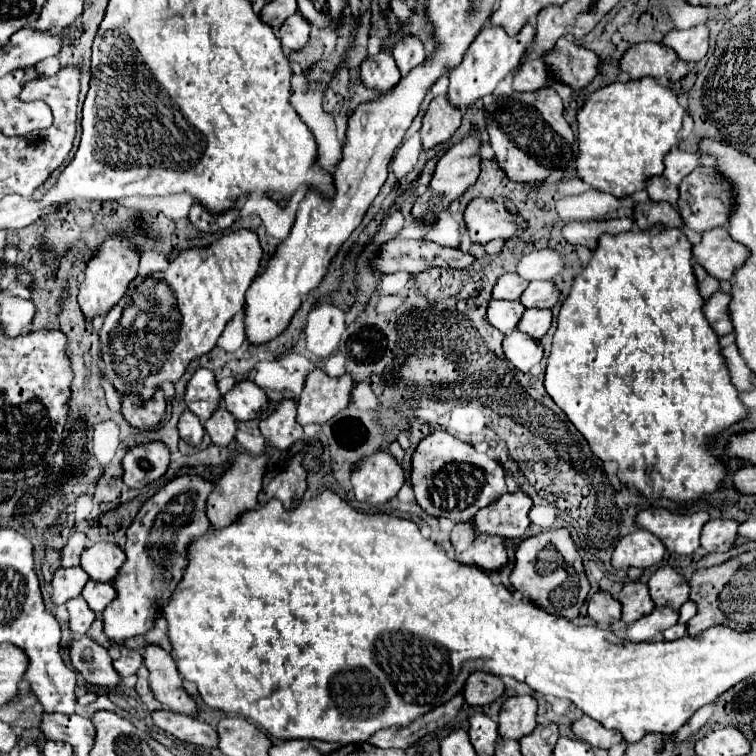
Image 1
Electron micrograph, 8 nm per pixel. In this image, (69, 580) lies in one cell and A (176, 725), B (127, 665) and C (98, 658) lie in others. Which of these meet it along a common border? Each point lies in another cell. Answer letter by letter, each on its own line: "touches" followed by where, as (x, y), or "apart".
A: apart
B: apart
C: apart

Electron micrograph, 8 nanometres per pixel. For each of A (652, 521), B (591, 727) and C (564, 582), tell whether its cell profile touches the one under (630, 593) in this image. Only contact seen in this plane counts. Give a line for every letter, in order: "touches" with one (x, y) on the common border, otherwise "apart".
A: apart
B: apart
C: apart

